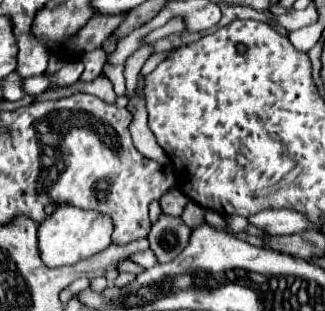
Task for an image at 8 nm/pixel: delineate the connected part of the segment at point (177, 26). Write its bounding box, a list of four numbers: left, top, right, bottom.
[144,16,184,44]

